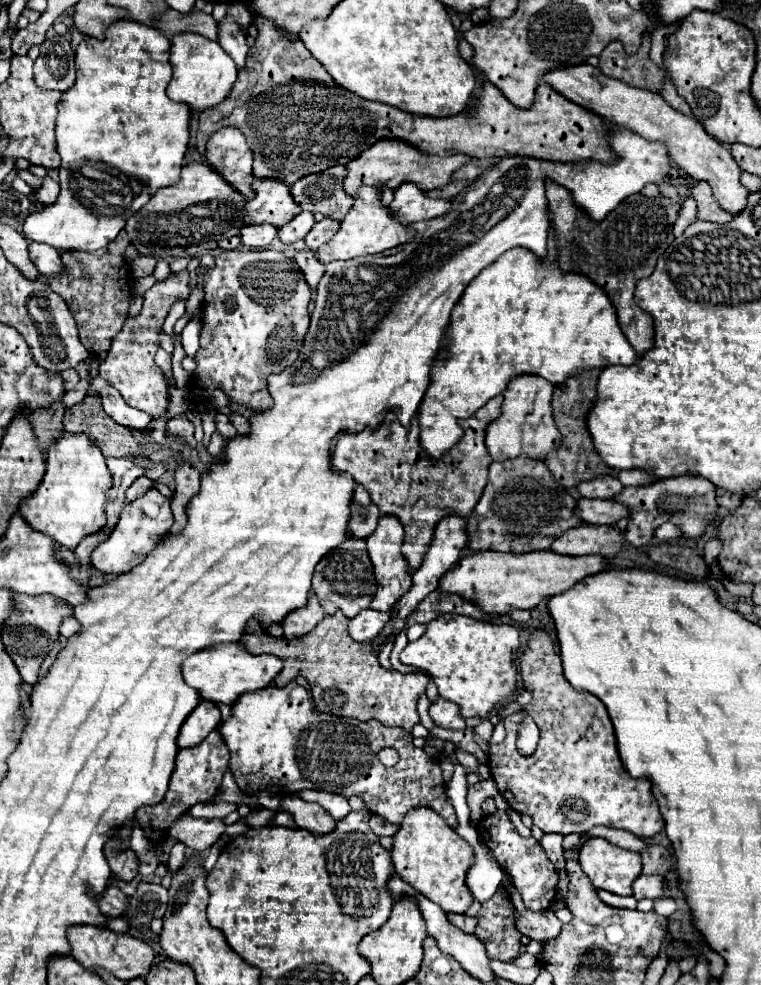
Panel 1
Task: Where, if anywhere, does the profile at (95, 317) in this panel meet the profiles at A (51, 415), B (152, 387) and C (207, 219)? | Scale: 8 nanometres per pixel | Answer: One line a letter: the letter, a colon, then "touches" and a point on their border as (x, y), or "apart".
A: apart
B: touches (116, 334)
C: touches (128, 235)

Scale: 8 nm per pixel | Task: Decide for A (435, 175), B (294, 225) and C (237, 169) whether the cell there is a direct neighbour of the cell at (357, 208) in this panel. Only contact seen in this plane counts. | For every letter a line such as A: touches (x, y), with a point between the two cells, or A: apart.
A: touches (366, 186)
B: apart
C: apart

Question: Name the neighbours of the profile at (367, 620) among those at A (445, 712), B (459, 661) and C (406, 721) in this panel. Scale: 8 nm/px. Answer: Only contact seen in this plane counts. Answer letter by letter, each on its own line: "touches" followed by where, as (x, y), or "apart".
A: apart
B: apart
C: touches (351, 638)

